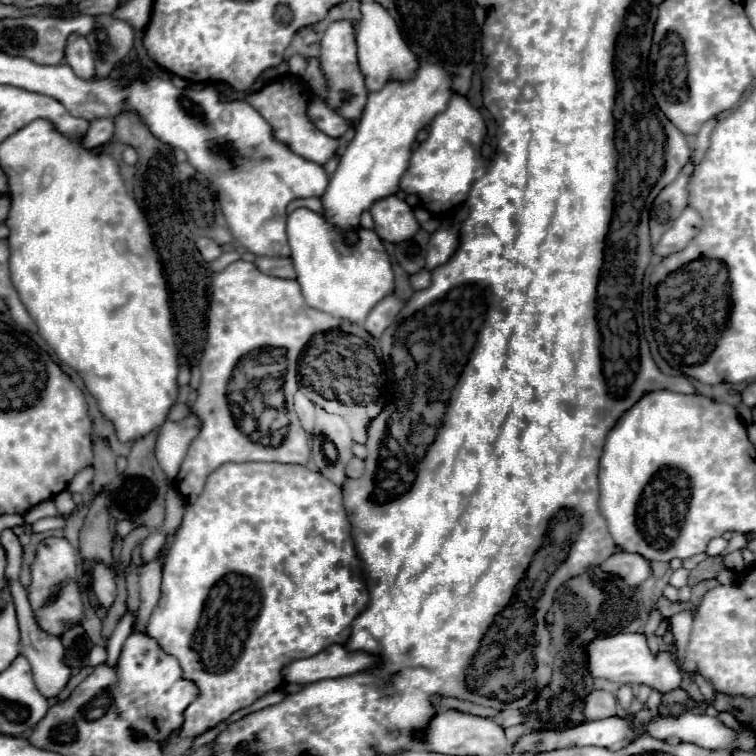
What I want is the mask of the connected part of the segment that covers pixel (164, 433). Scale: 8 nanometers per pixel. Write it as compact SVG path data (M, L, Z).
M187 416L181 422L165 422L159 428L155 456L163 472L167 474L167 480L173 482L179 466L183 462L183 456L187 452L187 446L199 432L199 420L195 416Z

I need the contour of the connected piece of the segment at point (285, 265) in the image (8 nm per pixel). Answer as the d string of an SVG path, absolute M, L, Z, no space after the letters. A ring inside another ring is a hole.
M257 258L255 260L257 268L269 276L279 276L279 278L295 278L293 262L291 258Z

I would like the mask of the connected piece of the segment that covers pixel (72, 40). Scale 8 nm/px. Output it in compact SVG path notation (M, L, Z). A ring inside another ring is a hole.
M79 34L69 36L69 42L65 46L65 62L73 68L73 72L79 78L91 78L95 74L93 52L85 36L79 36Z

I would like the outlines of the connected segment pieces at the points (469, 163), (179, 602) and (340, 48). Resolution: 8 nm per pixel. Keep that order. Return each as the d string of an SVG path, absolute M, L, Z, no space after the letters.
M453 94L447 110L431 122L427 140L413 152L411 164L401 176L401 190L407 194L419 194L427 210L433 214L451 212L467 200L473 182L485 174L485 164L479 154L485 134L487 128L481 112L475 110L465 96Z
M245 462L245 464L223 464L219 466L205 484L203 494L197 498L195 504L191 504L185 510L181 528L177 530L177 538L169 550L167 562L163 566L163 582L161 582L161 598L157 602L157 608L153 610L147 630L151 638L157 638L157 644L167 654L173 654L181 666L181 672L185 678L189 678L197 690L199 696L183 710L183 724L177 730L181 738L195 738L209 730L211 726L219 724L221 720L229 718L231 714L249 708L259 698L271 694L277 690L285 678L283 668L289 666L289 662L311 658L313 654L319 654L325 650L325 646L331 644L343 644L349 640L351 634L351 622L357 618L369 604L369 590L361 566L361 558L357 558L357 550L353 546L351 538L351 526L349 518L343 508L343 494L341 488L323 478L319 472L313 472L305 466L297 464L277 464L277 462Z
M341 20L341 22L333 22L323 40L321 40L321 70L327 78L327 84L329 84L329 106L331 108L337 108L337 112L341 116L345 116L349 122L357 122L361 112L363 112L363 106L367 102L367 88L363 84L363 76L361 76L361 70L359 70L359 64L357 64L357 46L355 46L355 30L353 26L347 22L347 20Z

